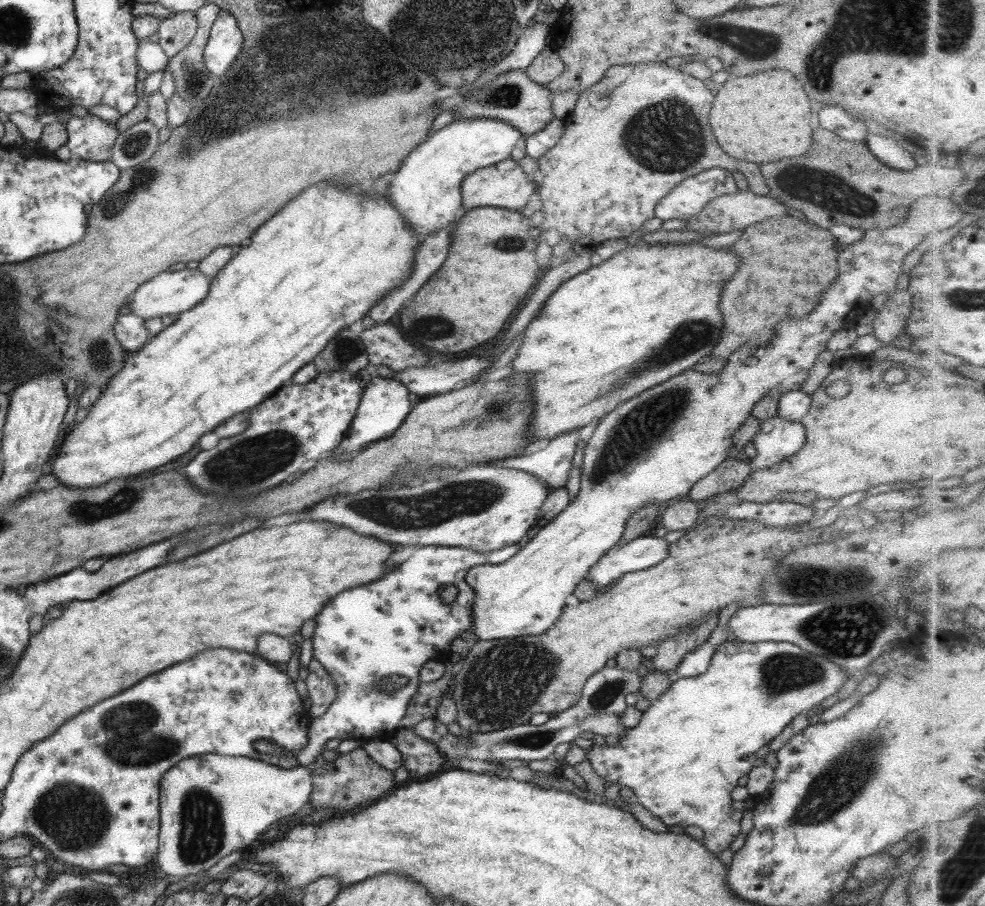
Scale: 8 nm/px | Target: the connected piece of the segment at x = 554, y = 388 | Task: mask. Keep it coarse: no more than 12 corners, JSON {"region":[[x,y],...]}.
{"region":[[627,246],[564,282],[503,374],[531,440],[705,359],[740,259]]}

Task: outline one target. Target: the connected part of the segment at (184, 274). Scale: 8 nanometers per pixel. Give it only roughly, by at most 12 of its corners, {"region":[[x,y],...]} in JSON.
{"region":[[166,270],[137,287],[126,310],[143,321],[189,310],[211,278]]}

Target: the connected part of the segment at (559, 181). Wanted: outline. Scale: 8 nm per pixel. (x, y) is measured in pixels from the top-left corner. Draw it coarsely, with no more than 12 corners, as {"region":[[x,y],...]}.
{"region":[[610,67],[535,160],[536,233],[626,238],[675,185],[760,164],[715,142],[711,86]]}

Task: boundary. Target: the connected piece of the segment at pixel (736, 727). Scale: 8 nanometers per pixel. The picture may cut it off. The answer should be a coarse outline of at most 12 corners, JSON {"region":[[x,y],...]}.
{"region":[[726,640],[672,678],[605,782],[666,827],[739,834],[754,753],[847,672],[791,643]]}

